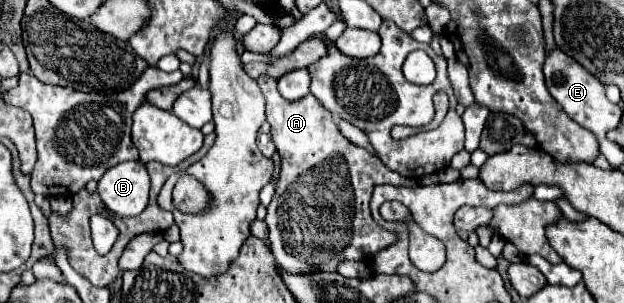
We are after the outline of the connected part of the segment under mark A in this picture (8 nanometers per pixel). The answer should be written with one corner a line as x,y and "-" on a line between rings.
268,76
258,78
258,85
266,97
266,121
272,125
272,139
276,149
282,157
282,171
276,185
276,195
268,205
266,225
268,225
268,239
272,243
272,255
280,267
290,273
312,273
312,271
336,271
338,261
344,259
370,259
376,251
392,245
396,235
378,227
370,215
370,197
376,185
402,185
414,187
418,185
414,179
406,179
396,171
384,167
384,163
370,155
366,149
352,145
334,123
334,117
314,95
306,95
298,99
298,103
286,103
278,93
278,81

